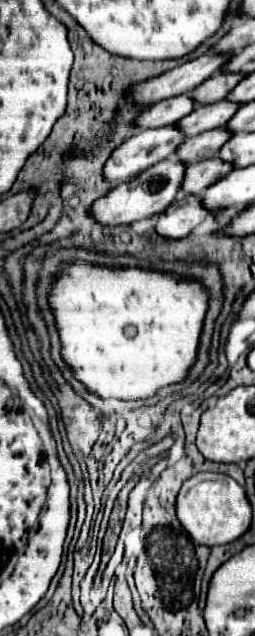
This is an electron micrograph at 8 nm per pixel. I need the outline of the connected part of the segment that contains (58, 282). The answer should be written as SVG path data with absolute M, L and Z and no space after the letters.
M87 261L62 263L61 270L52 283L49 306L53 310L60 335L61 355L73 371L75 379L81 381L89 393L93 393L101 399L111 399L113 397L113 399L119 399L119 401L141 401L141 399L155 397L155 393L163 387L169 387L169 385L175 385L175 383L181 383L181 381L187 379L189 369L197 361L199 341L201 341L203 323L205 323L205 313L209 309L209 289L199 279L189 277L189 275L167 273L167 271L151 271L151 269L143 269L143 267L111 267L111 265L97 265L97 263L87 263Z

